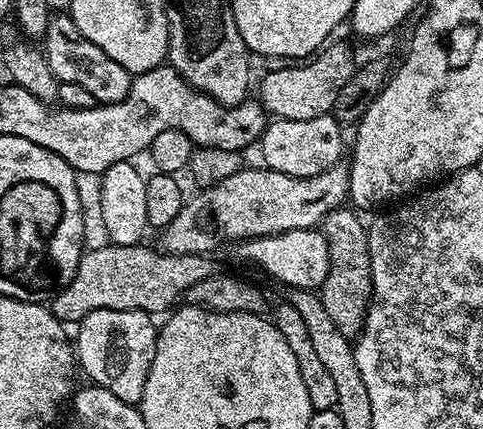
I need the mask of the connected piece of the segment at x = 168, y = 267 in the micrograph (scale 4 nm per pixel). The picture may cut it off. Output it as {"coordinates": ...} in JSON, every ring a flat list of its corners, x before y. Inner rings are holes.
{"coordinates":[[110,244,98,250,86,249,73,279,52,295,49,311,62,324,79,323,91,312,103,308,138,310,150,316,164,315,182,301,180,298,188,295,190,288,214,273,215,267,204,254,167,254,145,245]]}

